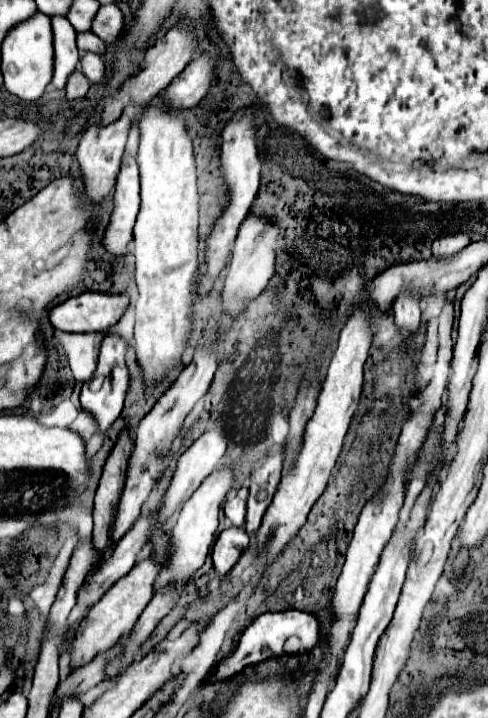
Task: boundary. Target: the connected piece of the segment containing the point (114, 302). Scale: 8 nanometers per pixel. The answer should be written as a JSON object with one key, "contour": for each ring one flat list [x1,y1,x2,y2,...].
{"contour":[[82,292,52,308,50,322,62,332,104,332,112,328,130,306,130,296]]}

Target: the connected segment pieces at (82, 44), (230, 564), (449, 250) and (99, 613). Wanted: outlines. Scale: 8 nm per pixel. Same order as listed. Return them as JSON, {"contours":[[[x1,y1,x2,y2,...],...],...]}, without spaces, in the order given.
{"contours":[[[90,30,88,32,78,32,76,42,78,42,78,50,82,50,82,52,92,50,96,54,104,54,104,42,96,34,92,34]],[[228,528,224,532,220,532,214,548,212,548,212,560,214,560,214,568,220,576,226,576,238,562,238,558,242,556,242,552,246,552,250,540,244,528]],[[456,232,456,234,446,234,434,240,432,244,432,256,434,258,442,258,442,256,452,256,456,252,460,252,460,248,468,246,472,240,466,232]],[[146,558,146,560,138,562,128,576,120,578,100,598,100,602,92,606,92,610,80,622,80,628,76,632,76,642,74,642,72,660,70,660,72,668,78,668,78,666,90,662,98,652,104,652,104,650,112,648,124,632,130,632,134,628,136,620,140,618,140,614,144,612,144,608,150,604,150,600,154,596,154,582,156,582,156,576,158,576,160,568,162,568,162,562,158,562,154,558]]]}

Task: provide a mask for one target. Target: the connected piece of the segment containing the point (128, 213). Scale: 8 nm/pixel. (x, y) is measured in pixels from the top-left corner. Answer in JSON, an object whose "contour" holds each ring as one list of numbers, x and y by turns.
{"contour":[[132,154,122,158,122,168,116,180,114,192,114,212,104,234,104,248,116,256,128,252,128,242,132,240,132,228,140,210,140,176,138,164]]}

